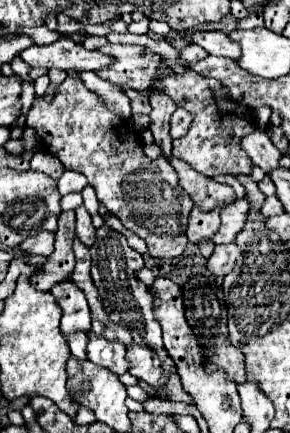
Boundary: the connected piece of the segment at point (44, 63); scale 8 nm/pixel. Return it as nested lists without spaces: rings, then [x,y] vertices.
[[[68,38],[56,40],[48,46],[30,46],[18,54],[30,68],[60,68],[60,70],[98,70],[112,62],[110,56],[98,50],[84,50]]]

